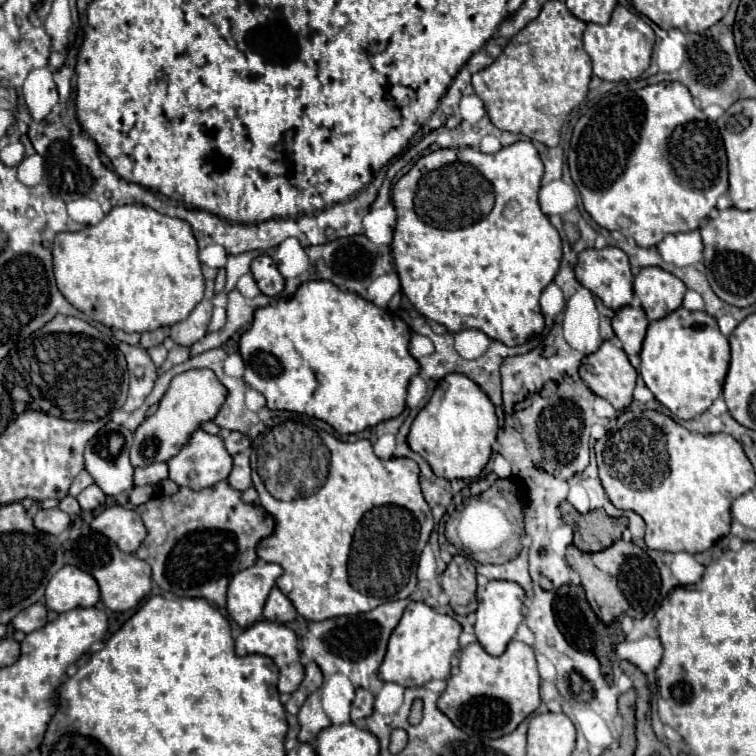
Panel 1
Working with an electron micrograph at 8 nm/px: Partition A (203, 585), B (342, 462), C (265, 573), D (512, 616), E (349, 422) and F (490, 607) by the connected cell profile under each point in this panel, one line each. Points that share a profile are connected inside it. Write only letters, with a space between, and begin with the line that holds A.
A
B
C
D F
E

